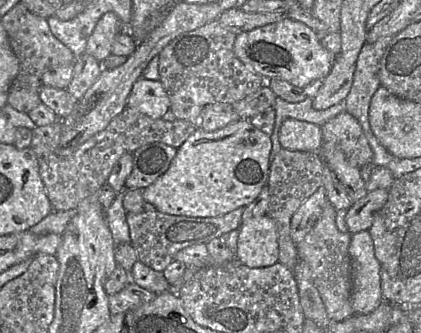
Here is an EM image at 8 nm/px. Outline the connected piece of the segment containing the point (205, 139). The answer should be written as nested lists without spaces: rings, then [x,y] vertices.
[[[240,119],[234,123],[231,123],[223,128],[215,131],[204,131],[203,129],[197,129],[193,134],[191,134],[188,139],[177,148],[177,154],[172,160],[167,171],[162,174],[154,183],[142,190],[143,198],[153,204],[156,210],[161,213],[166,213],[170,215],[181,215],[189,217],[218,217],[225,215],[231,211],[238,208],[244,208],[250,203],[252,203],[260,194],[262,188],[267,183],[269,175],[269,167],[271,162],[271,152],[272,152],[272,141],[271,135],[264,133],[263,131],[256,128],[250,123],[248,119]]]

